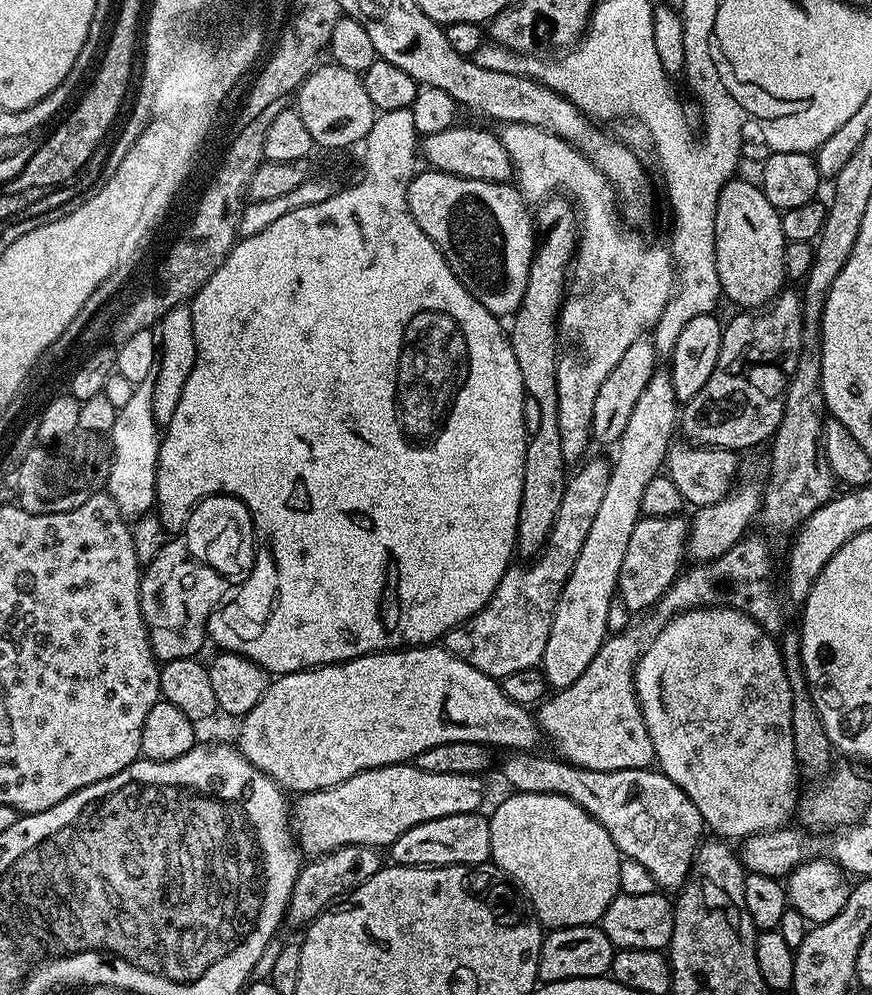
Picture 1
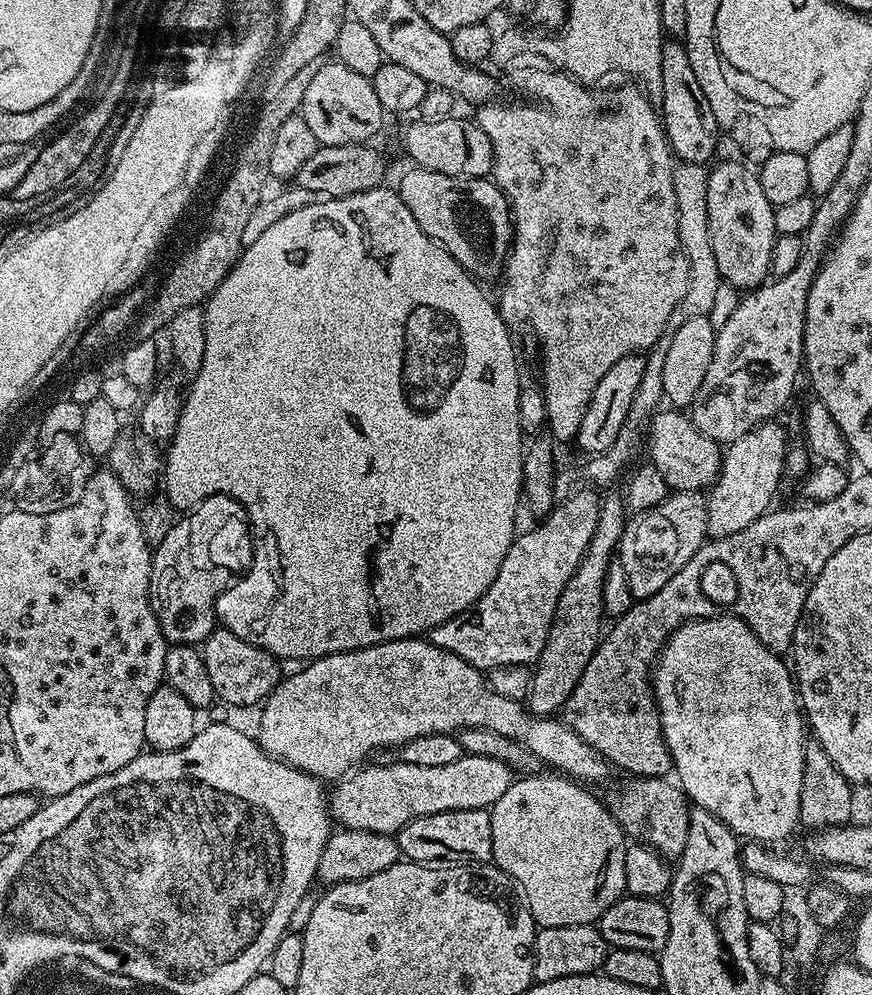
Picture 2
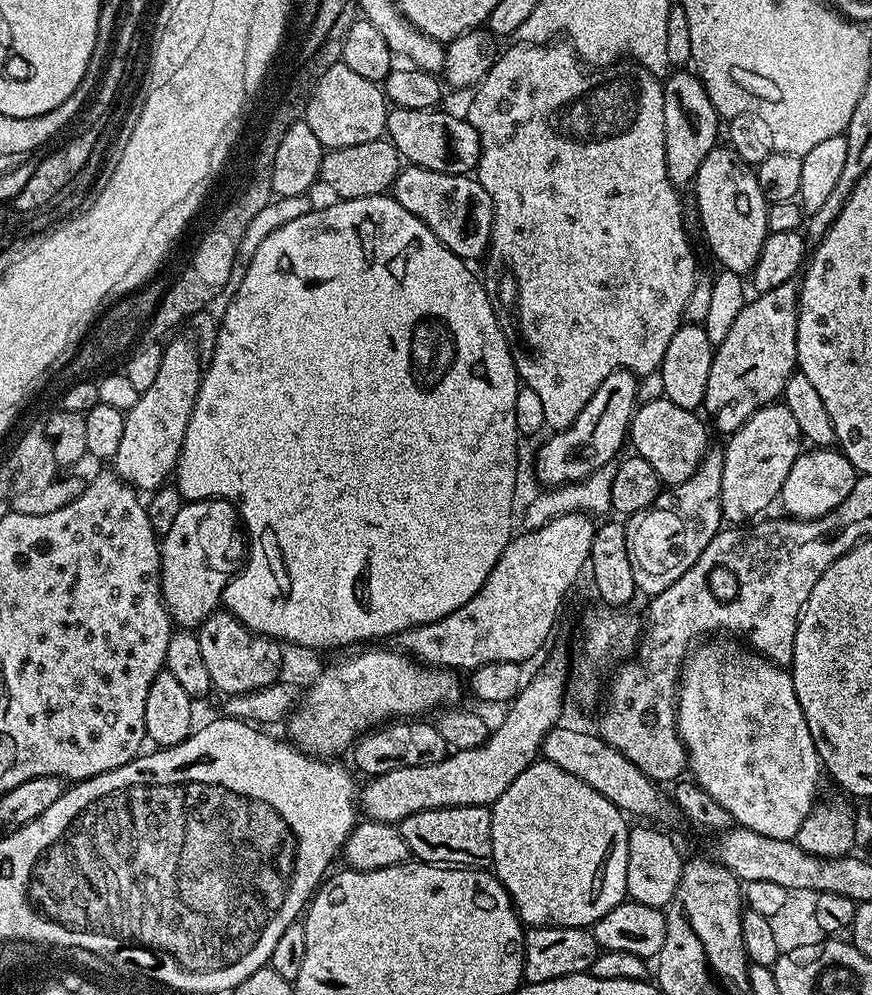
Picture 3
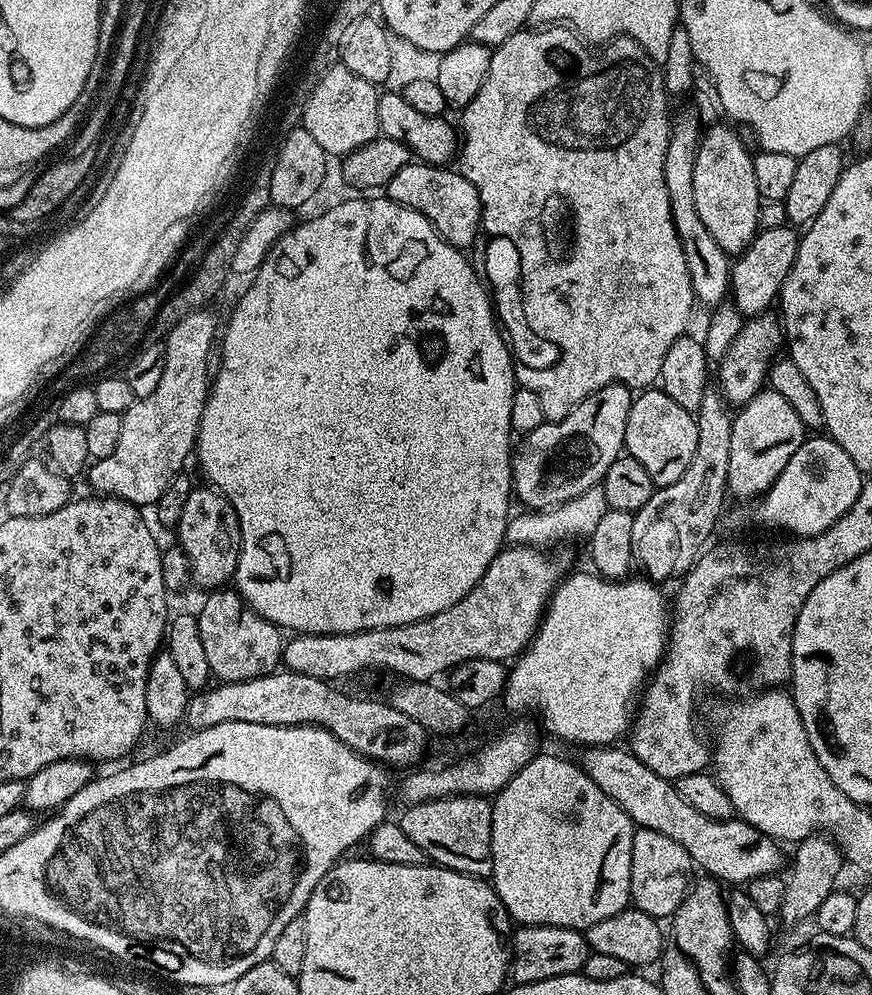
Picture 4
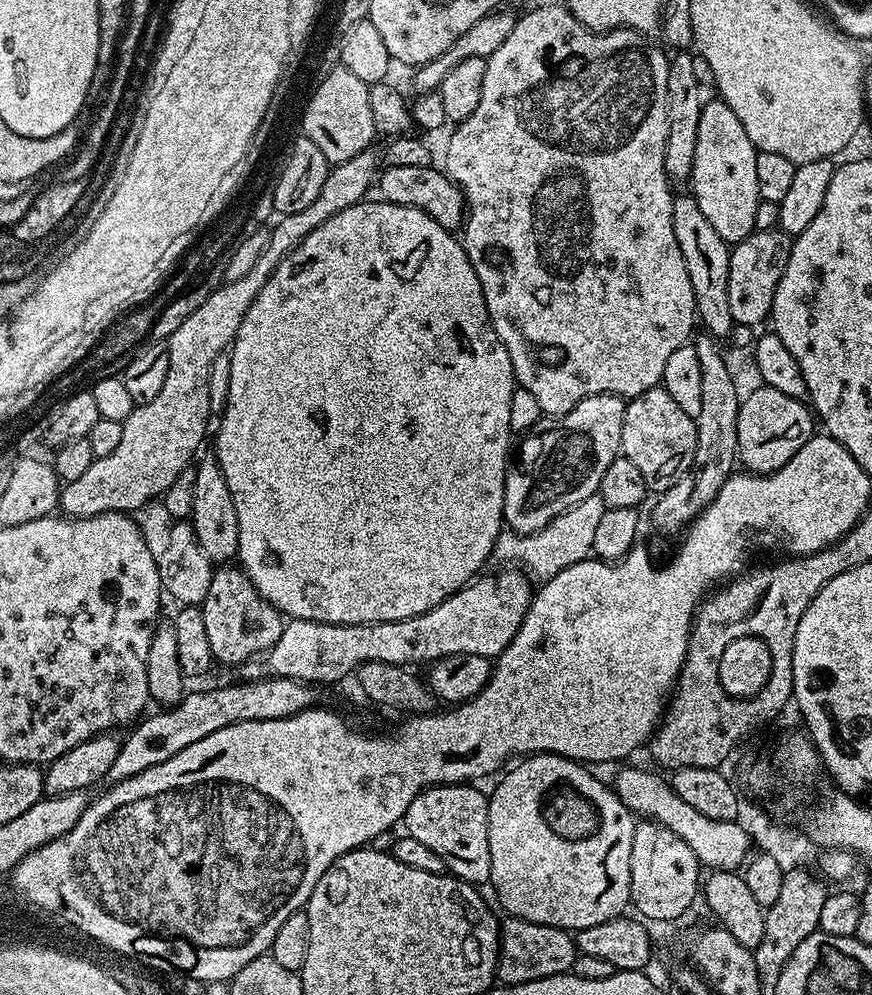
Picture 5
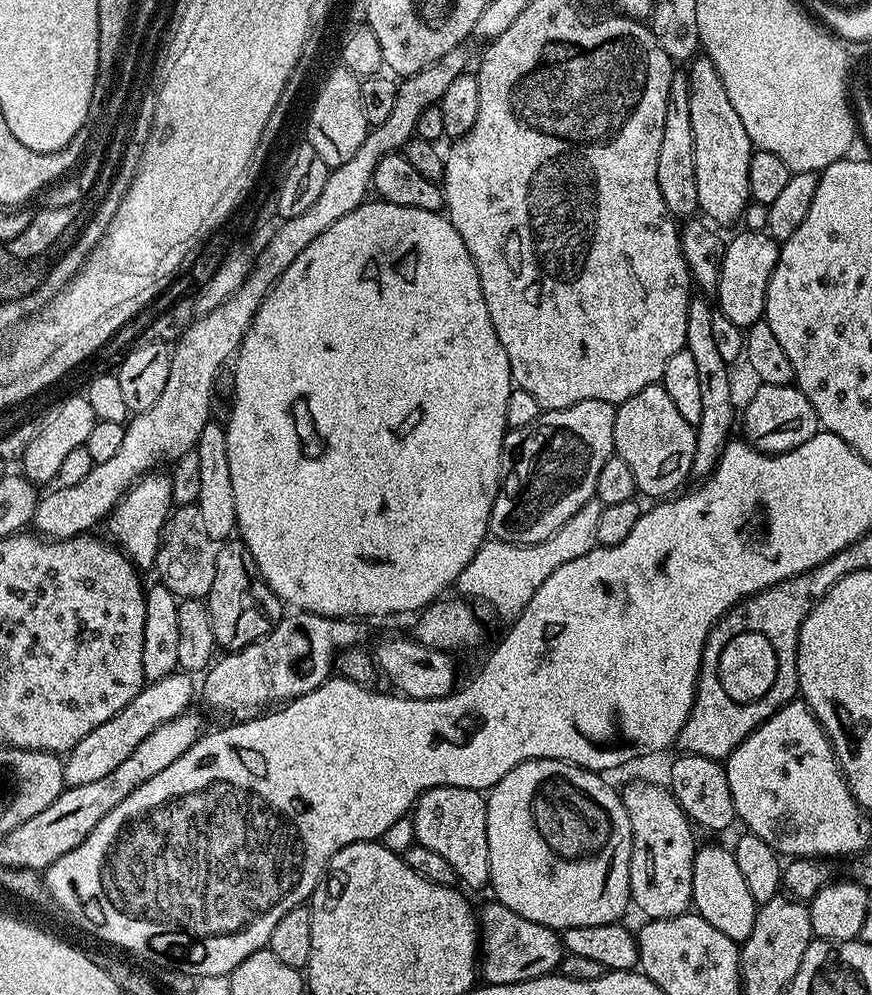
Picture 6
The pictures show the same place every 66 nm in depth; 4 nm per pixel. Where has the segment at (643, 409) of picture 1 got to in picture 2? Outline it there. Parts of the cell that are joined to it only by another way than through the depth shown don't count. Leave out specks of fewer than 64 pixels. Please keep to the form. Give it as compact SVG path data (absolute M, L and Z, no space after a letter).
M605 495L598 514L598 530L594 530L594 538L590 538L590 546L586 546L586 554L582 554L578 570L574 570L570 582L566 582L562 598L558 598L546 646L540 657L534 661L532 688L528 691L526 707L535 716L552 716L555 708L556 711L563 709L574 686L578 686L578 678L582 678L582 670L586 670L590 658L600 645L600 620L605 619L602 586L608 568L614 562L614 553L619 549L625 523L626 509L623 499L619 495Z

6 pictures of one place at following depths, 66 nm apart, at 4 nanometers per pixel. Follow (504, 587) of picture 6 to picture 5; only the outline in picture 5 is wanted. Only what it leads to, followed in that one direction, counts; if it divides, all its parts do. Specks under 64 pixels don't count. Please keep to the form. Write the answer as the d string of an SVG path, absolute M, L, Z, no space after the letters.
M596 493L530 535L518 535L509 528L503 529L492 547L493 559L500 561L500 564L520 565L531 577L543 582L560 573L566 566L577 564L591 555L595 530L605 510L604 500Z

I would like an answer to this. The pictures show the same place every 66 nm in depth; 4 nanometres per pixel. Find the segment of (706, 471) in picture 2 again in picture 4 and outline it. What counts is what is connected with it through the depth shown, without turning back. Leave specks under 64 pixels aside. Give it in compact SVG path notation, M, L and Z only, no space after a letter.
M644 390L633 399L630 418L626 418L624 452L646 466L646 474L650 474L656 488L678 482L678 478L686 474L686 466L690 466L697 450L698 426L693 413L678 406L678 402L662 390Z

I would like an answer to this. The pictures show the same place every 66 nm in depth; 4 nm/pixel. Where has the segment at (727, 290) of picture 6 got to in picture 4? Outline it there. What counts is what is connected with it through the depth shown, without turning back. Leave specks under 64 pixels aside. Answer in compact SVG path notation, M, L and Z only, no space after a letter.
M788 224L760 228L747 250L735 257L731 265L730 300L744 318L767 313L777 303L782 286L794 266L800 238L801 233Z

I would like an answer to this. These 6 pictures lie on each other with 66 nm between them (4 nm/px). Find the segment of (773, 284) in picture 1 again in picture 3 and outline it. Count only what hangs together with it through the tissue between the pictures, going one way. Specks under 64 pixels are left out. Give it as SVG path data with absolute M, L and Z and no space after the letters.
M717 146L702 158L702 166L698 166L694 189L696 188L696 212L700 215L700 228L704 231L704 240L710 251L716 255L721 269L728 269L739 274L751 273L758 262L758 254L762 254L764 239L768 230L768 201L764 199L758 186L758 178L753 165L747 164L739 154L728 146Z

